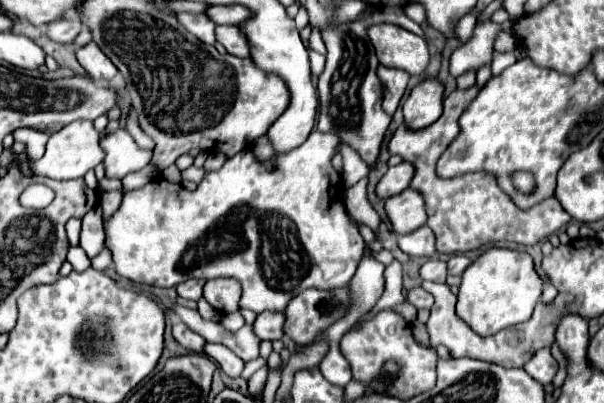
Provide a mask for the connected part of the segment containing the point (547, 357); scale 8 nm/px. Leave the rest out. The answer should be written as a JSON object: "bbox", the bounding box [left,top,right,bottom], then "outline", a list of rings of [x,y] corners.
{"bbox":[524,347,558,385],"outline":[[[544,347],[544,349],[538,349],[538,351],[532,355],[532,359],[524,365],[524,371],[526,371],[532,379],[540,381],[542,385],[548,385],[548,383],[554,379],[556,371],[558,371],[558,363],[556,363],[554,357],[550,355],[550,349]]]}

